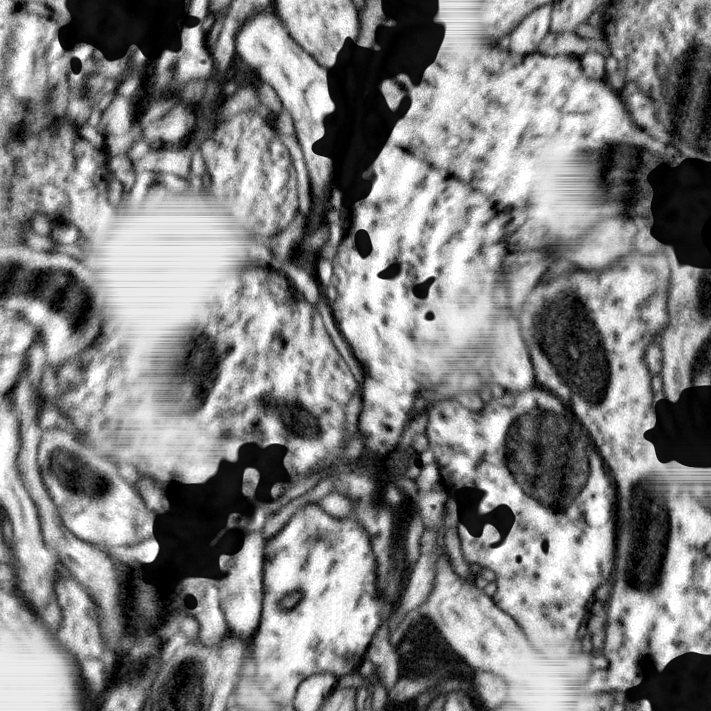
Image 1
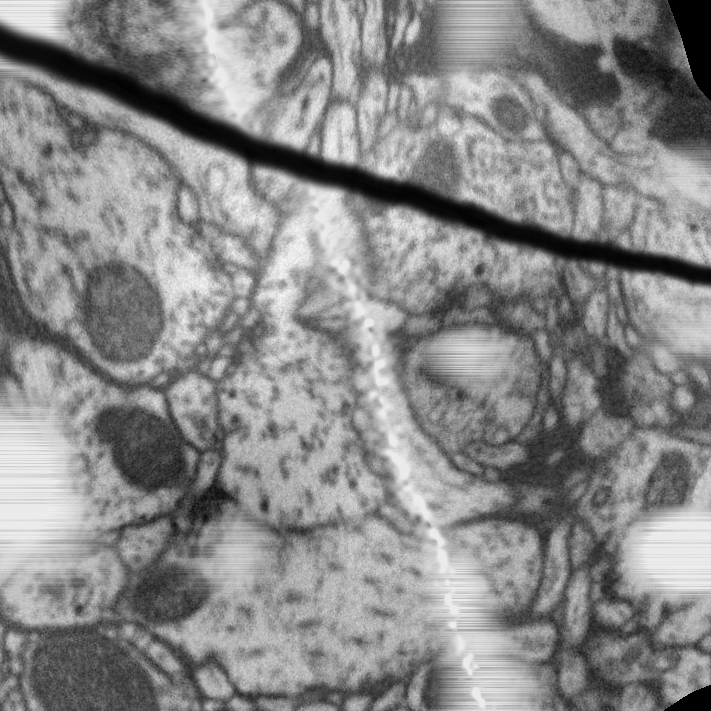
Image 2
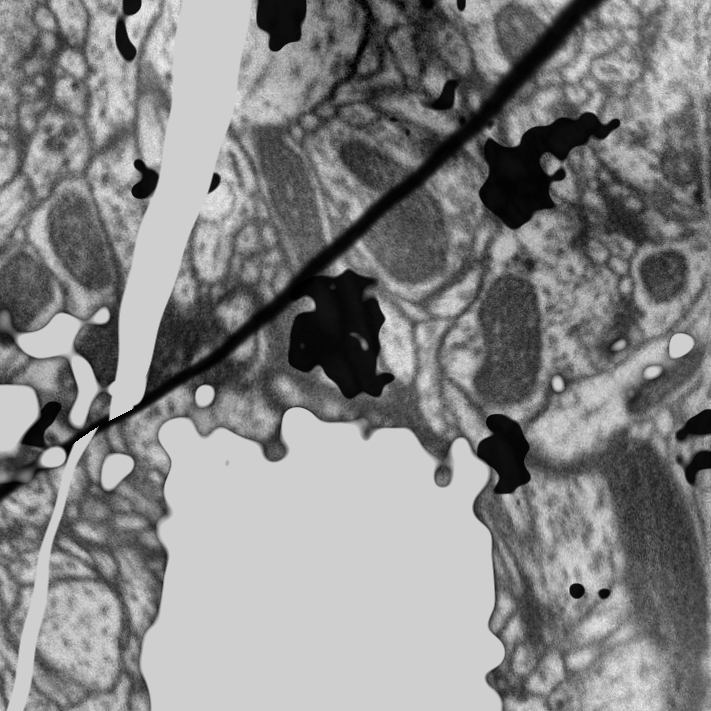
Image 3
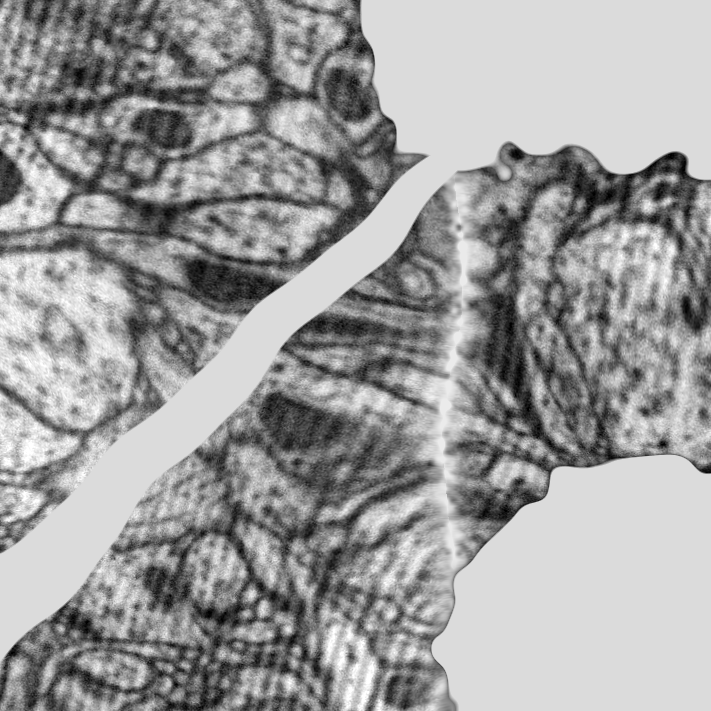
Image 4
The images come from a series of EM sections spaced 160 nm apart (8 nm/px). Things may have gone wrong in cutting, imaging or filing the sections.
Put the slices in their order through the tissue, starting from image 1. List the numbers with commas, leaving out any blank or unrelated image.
1, 2, 3, 4

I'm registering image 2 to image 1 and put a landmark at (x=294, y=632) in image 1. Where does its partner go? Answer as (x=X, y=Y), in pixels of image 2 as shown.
(x=278, y=49)

